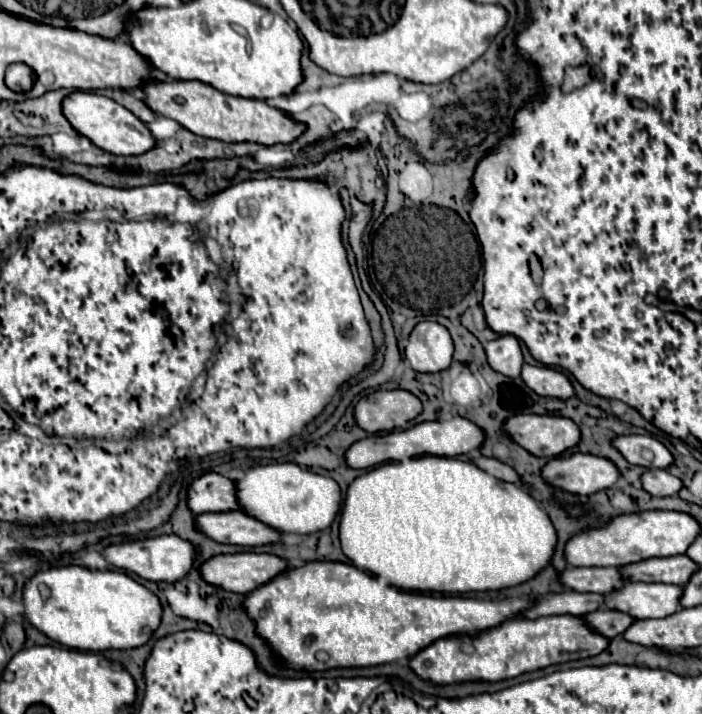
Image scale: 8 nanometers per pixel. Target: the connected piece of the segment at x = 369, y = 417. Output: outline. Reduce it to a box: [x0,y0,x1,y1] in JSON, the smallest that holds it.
[354,390,422,432]

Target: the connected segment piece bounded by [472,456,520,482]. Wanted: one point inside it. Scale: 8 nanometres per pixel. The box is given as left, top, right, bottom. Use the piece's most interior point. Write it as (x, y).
(502, 471)

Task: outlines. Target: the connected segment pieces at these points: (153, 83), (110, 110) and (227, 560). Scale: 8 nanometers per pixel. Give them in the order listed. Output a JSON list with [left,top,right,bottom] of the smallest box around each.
[[144,80,306,146],[62,90,156,156],[198,554,286,594]]

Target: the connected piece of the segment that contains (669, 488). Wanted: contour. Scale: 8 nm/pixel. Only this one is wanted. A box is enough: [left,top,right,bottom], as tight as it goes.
[640,468,682,496]

